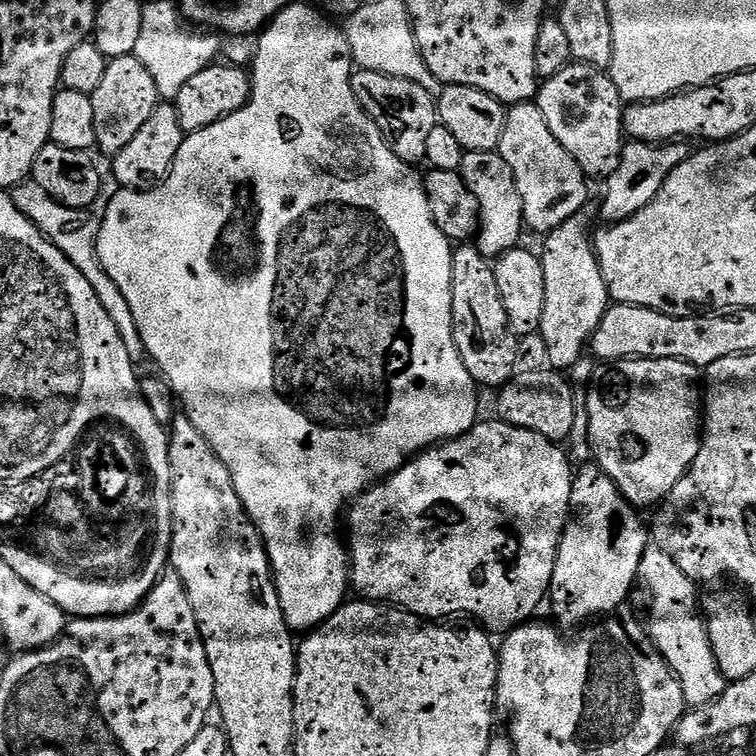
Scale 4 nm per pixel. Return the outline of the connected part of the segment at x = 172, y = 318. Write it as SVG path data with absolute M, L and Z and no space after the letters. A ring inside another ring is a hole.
M292 2L268 23L258 36L260 49L257 50L256 57L252 60L252 68L250 67L252 96L249 97L246 106L242 106L242 110L238 110L202 130L187 133L182 146L178 150L178 158L174 158L174 166L159 184L149 187L147 190L116 190L116 193L112 196L112 201L108 204L108 209L105 210L104 216L102 215L100 233L98 234L98 258L102 262L106 274L110 274L110 278L116 283L118 290L122 290L122 298L126 298L126 302L130 306L130 314L134 314L134 322L140 331L145 353L150 357L150 360L152 356L153 362L160 367L161 374L168 379L168 384L172 387L173 394L180 399L180 404L184 407L181 408L183 415L188 416L190 422L194 422L194 426L198 426L198 431L201 432L202 438L206 438L206 442L210 442L214 454L218 454L218 458L222 458L226 470L230 470L230 478L234 482L234 490L238 490L238 498L242 498L242 506L246 510L246 514L254 521L256 529L260 531L260 536L264 539L264 549L268 552L272 576L276 579L276 589L282 606L282 614L286 618L289 628L296 634L304 634L309 630L319 628L325 620L328 620L339 610L341 604L345 603L347 596L344 595L350 592L348 550L341 533L340 536L336 533L339 528L341 531L342 513L345 509L351 505L356 497L368 491L373 484L379 484L385 476L391 476L393 472L397 472L412 457L420 455L421 452L427 449L435 448L437 444L454 440L457 436L466 434L478 422L476 411L480 408L480 400L476 397L478 385L476 381L470 378L470 370L466 370L466 366L458 354L458 346L454 346L454 334L452 333L453 241L449 240L446 234L442 234L442 230L438 230L438 226L430 214L430 202L424 193L424 181L419 175L416 177L415 171L417 169L413 165L407 164L402 158L398 158L398 154L394 154L394 150L384 141L384 135L380 133L378 126L370 118L370 114L366 114L366 110L362 110L358 98L354 98L354 90L352 89L354 61L352 51L348 45L347 35L341 29L339 32L331 24L333 21L323 11L313 8L307 8L304 4ZM243 184L249 184L252 187L252 196L256 199L256 240L260 243L260 265L257 266L256 273L253 276L244 276L241 280L235 280L234 277L227 276L226 273L219 272L216 269L216 247L220 246L221 254L228 256L242 242L241 226L228 223L231 222L232 215L236 212L236 188L242 187Z

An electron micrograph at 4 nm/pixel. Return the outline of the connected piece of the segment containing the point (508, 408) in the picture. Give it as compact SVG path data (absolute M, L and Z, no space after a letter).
M556 370L547 371L521 371L513 376L511 382L499 389L495 415L510 426L534 430L534 434L542 434L542 438L564 442L576 428L576 392L568 385L564 377L567 375Z

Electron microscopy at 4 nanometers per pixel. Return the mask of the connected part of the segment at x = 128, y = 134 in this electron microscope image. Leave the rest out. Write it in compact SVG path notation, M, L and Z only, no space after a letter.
M134 54L108 61L106 75L98 90L92 92L91 98L96 148L104 151L108 158L117 156L134 139L134 134L142 130L146 118L150 118L156 105L161 103L158 86L154 86L154 78L150 78L150 70L146 70L146 66L142 66Z

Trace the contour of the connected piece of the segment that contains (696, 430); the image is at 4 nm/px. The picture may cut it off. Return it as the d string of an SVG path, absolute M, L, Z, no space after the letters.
M618 360L604 362L600 369L592 376L592 385L588 388L588 440L592 443L592 452L595 463L606 475L620 488L620 493L630 501L638 510L651 509L659 505L660 501L668 495L674 486L678 486L680 479L686 475L689 466L700 449L700 437L702 435L702 388L698 383L698 369L695 364L687 364L684 360Z

